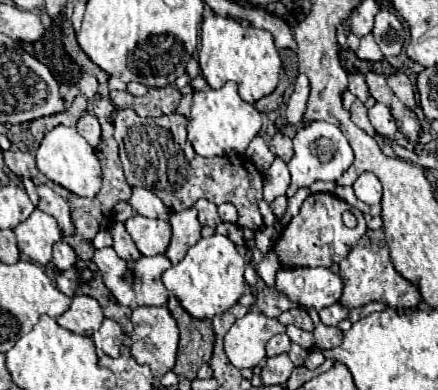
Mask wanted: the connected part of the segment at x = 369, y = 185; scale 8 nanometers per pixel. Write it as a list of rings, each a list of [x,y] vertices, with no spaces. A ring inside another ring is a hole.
[[[364,172],[354,182],[354,194],[364,204],[378,204],[382,198],[382,184],[372,172]]]

